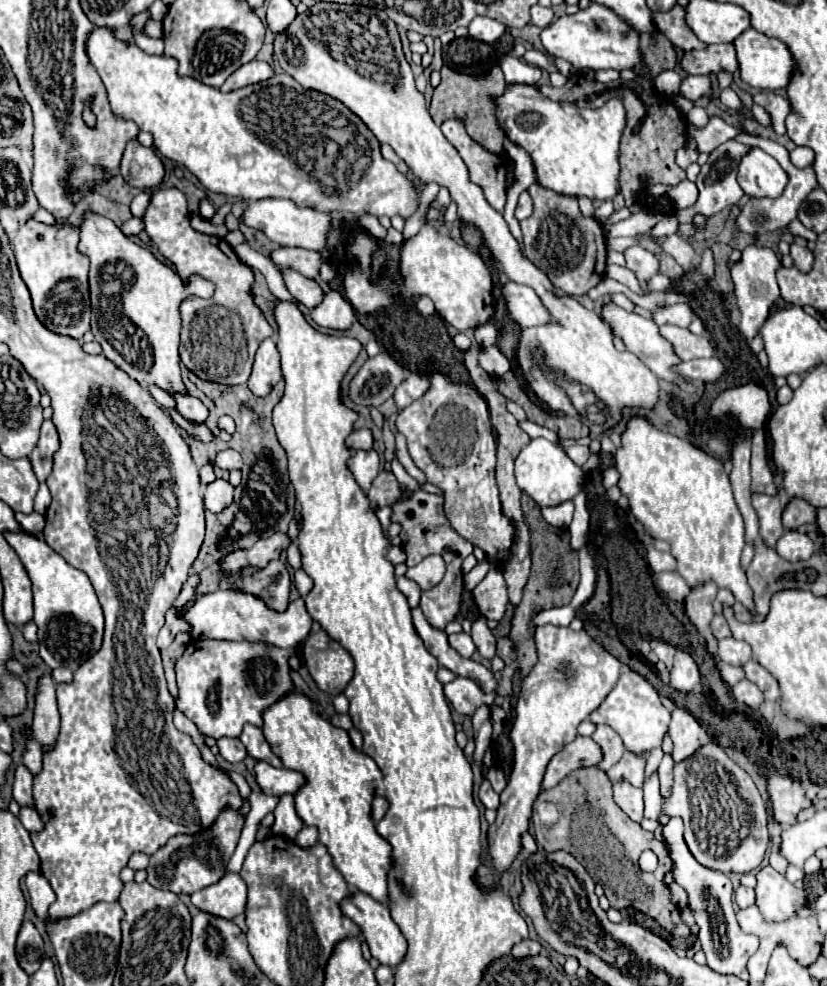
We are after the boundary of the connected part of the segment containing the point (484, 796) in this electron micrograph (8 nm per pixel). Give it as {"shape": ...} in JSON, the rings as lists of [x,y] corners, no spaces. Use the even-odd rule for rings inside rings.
{"shape":[[[485,779],[483,785],[481,785],[479,799],[481,799],[481,803],[483,803],[487,809],[497,809],[497,807],[499,807],[499,795],[491,789],[491,785],[489,785],[487,779]]]}

